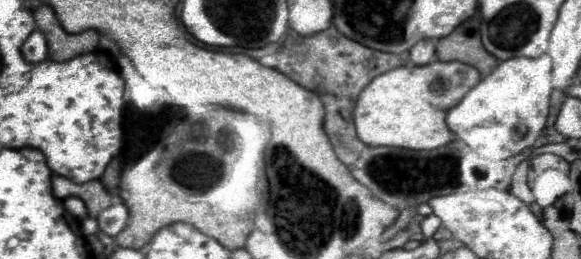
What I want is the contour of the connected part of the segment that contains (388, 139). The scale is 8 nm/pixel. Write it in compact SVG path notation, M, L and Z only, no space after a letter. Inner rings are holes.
M434 61L422 67L398 67L372 79L360 93L354 121L358 137L372 147L400 147L400 149L438 149L454 141L446 125L446 111L454 107L476 83L480 81L478 69L460 61Z

